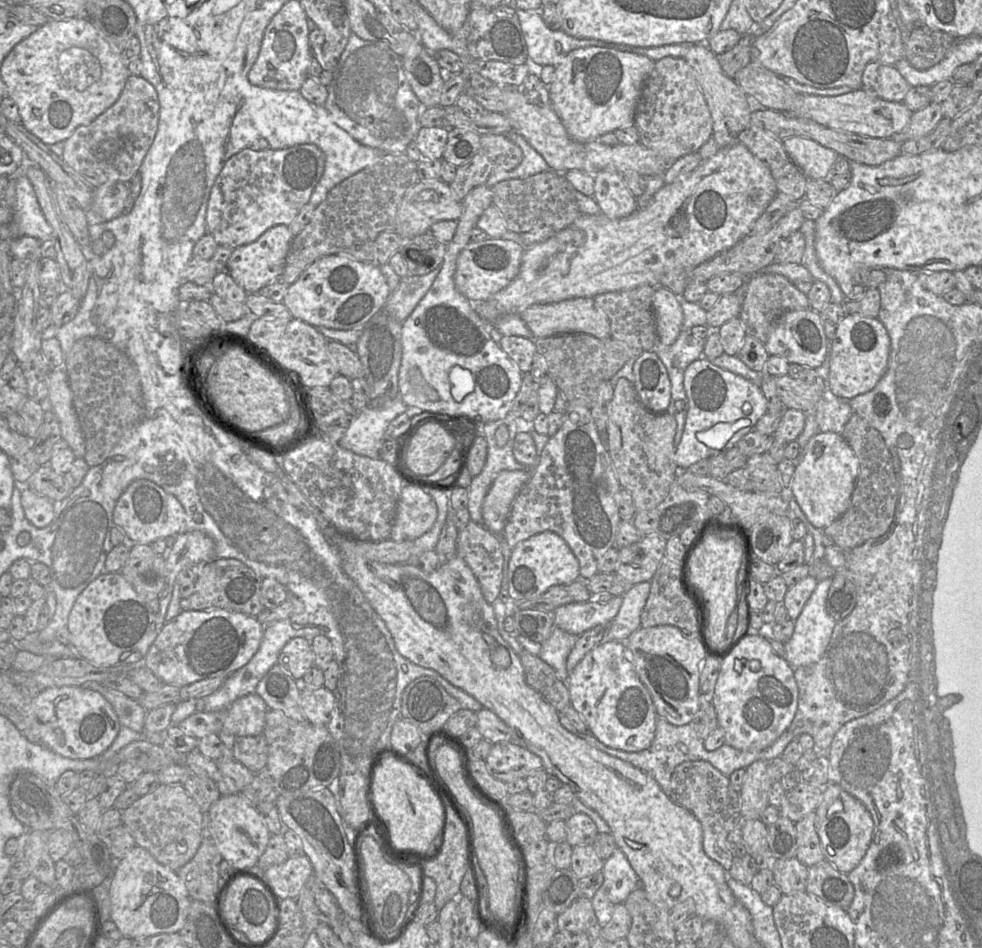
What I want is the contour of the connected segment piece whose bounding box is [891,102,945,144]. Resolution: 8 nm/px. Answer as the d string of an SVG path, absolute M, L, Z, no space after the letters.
M931 102L925 108L912 112L908 126L891 139L902 144L904 141L918 139L931 133L945 117L939 104Z

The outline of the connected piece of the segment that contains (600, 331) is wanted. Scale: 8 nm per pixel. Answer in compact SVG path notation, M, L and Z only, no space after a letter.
M589 297L572 298L556 303L534 304L520 312L519 316L535 338L573 333L586 333L598 339L606 339L611 336L608 318L597 309L593 298Z

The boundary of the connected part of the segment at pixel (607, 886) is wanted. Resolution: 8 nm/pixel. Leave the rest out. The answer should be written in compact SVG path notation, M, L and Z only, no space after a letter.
M616 847L604 861L604 880L591 903L598 922L603 926L612 917L615 906L624 903L628 895L640 885L640 879L624 852Z

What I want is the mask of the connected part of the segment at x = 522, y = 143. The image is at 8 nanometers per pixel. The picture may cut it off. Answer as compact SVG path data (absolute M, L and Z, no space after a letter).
M510 131L505 136L522 151L522 160L519 165L509 171L498 171L489 176L484 185L492 187L493 185L518 178L527 178L529 176L550 170L545 159L526 141L524 137L515 131Z

